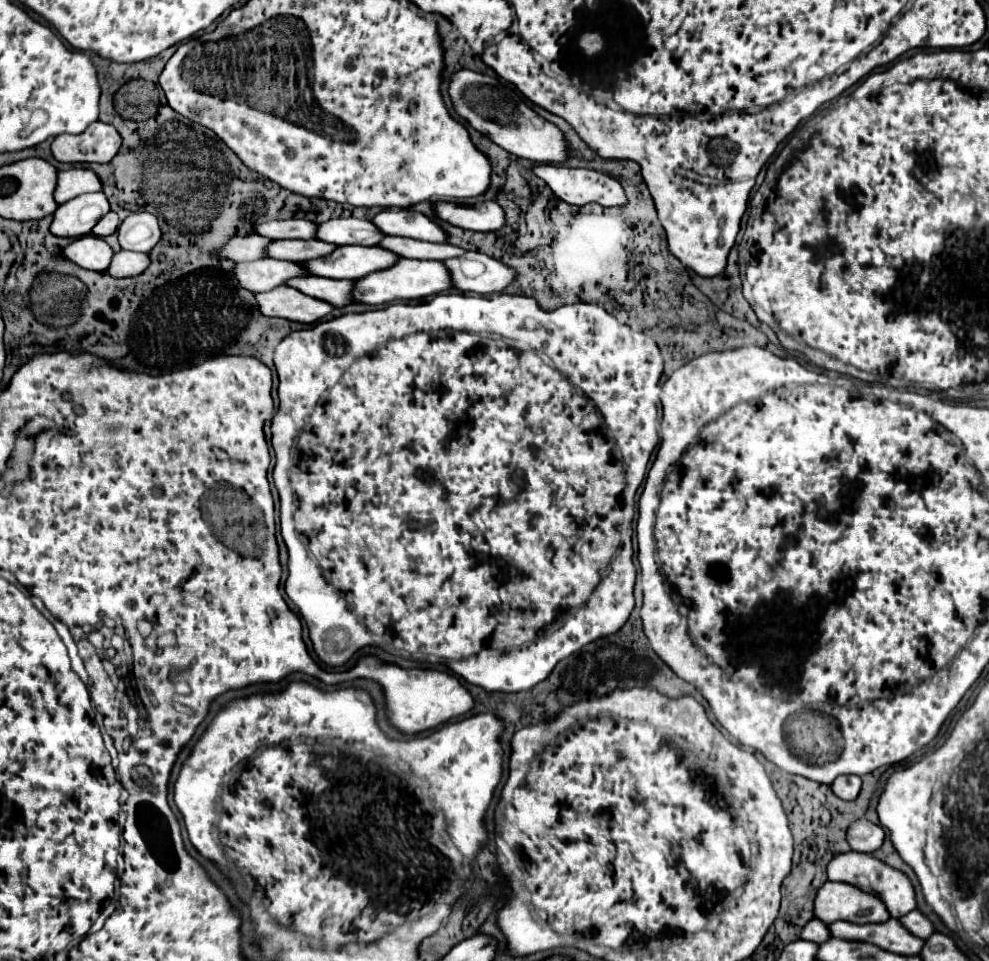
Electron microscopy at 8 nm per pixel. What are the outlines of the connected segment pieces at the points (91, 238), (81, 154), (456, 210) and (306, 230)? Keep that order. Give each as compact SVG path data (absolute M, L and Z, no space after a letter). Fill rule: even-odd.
M85 235L75 239L71 245L63 249L63 255L77 263L79 267L93 269L93 271L105 271L111 265L111 257L115 255L113 249L95 235Z
M95 121L79 135L59 135L51 143L57 161L63 163L109 163L123 139L109 123Z
M443 201L435 205L439 219L473 231L495 231L505 225L505 211L497 201L479 201L471 207ZM497 225L497 227L495 227Z
M287 219L287 221L267 221L257 227L259 235L279 239L315 239L317 223L305 219Z

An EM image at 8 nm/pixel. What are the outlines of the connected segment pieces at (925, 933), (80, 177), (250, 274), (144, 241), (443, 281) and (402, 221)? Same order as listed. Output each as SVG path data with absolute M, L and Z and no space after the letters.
M919 909L907 913L907 915L901 917L899 921L901 921L913 935L917 935L917 937L921 937L921 939L927 939L927 937L931 937L931 933L935 933L933 921L931 921L927 915L923 915Z
M75 167L75 169L67 169L67 171L59 171L55 201L65 203L83 193L101 191L101 189L103 189L103 183L99 181L99 175L93 169Z
M263 259L251 263L237 263L235 277L249 291L261 293L271 291L293 277L307 277L307 269L301 263L279 261L279 259Z
M131 213L119 225L121 249L149 253L161 239L159 219L151 213Z
M401 259L399 263L395 263L389 269L371 273L363 279L359 279L355 283L355 291L353 297L359 303L367 303L367 305L383 305L383 303L391 303L391 301L411 301L411 299L423 299L429 295L437 295L443 291L453 289L451 285L451 275L447 273L447 267L441 261L421 261L421 259Z
M385 209L373 217L385 235L401 235L419 241L447 243L445 229L415 209Z

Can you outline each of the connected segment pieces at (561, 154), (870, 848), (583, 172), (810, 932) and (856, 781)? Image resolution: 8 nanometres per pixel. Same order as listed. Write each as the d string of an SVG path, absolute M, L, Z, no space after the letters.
M463 69L453 75L449 85L449 95L459 117L469 121L479 133L487 135L493 143L513 153L515 157L529 159L535 163L563 163L567 161L567 137L565 133L553 125L551 121L537 115L523 93L517 87L503 83L499 79Z
M859 819L851 823L847 831L847 841L851 849L861 853L873 853L883 845L883 839L885 839L885 831L867 819Z
M537 165L533 173L541 177L559 199L571 205L599 203L603 207L613 207L627 201L619 181L607 173L563 165Z
M811 919L811 921L803 927L801 937L807 939L807 941L815 941L815 943L821 945L823 941L827 941L827 939L831 937L831 931L829 931L827 925L823 925L823 921L819 921L819 919Z
M841 775L833 781L831 785L833 793L845 801L851 801L859 795L859 789L861 789L861 777L857 775Z

